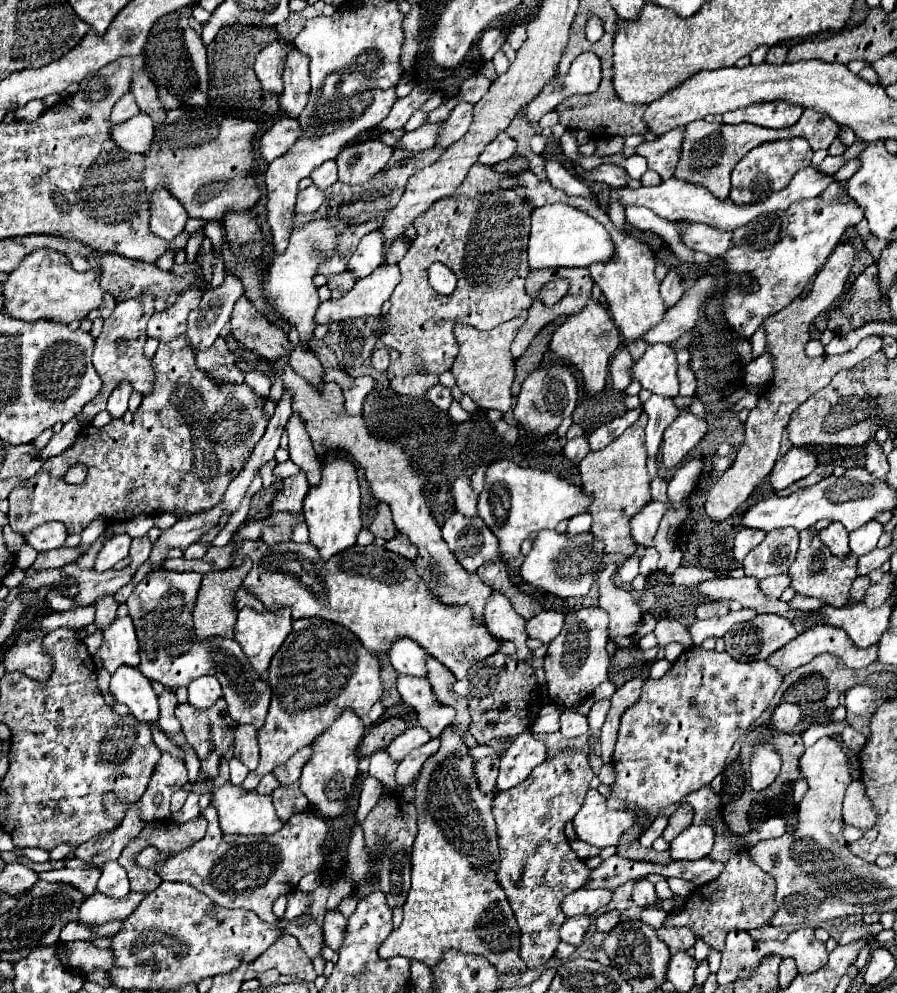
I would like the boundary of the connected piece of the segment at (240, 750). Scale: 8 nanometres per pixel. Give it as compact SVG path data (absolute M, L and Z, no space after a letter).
M244 724L236 728L234 738L234 756L248 766L248 770L254 770L260 760L258 742L256 742L256 728L252 724Z

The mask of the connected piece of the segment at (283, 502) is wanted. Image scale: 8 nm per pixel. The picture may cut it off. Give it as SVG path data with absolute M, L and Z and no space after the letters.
M300 472L296 476L290 476L282 482L282 488L278 490L276 498L272 500L270 508L272 510L280 510L280 512L290 512L290 514L298 514L302 512L302 500L308 492L308 482L306 482L306 474Z

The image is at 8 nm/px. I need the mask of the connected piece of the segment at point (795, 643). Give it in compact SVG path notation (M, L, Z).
M819 624L808 628L806 632L802 632L800 636L796 636L794 640L790 640L784 648L776 650L770 658L768 658L768 664L772 664L778 672L792 672L796 670L798 666L810 662L814 656L818 654L824 654L824 652L830 652L830 654L836 654L844 660L844 664L848 664L848 668L864 668L868 666L870 662L876 660L876 654L878 654L878 646L870 646L870 648L856 648L852 644L852 640L848 638L843 628L836 628L836 626L828 624Z

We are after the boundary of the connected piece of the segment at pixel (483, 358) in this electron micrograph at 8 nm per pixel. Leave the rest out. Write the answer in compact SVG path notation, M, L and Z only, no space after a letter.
M522 312L520 316L512 318L510 322L500 324L498 328L490 332L482 332L476 328L470 328L468 324L456 324L454 326L454 338L460 346L460 352L450 368L450 372L456 378L456 384L464 394L468 394L478 408L484 410L500 410L508 412L512 408L512 396L510 386L514 380L514 356L510 352L510 344L518 332L518 328L524 324L528 312Z

